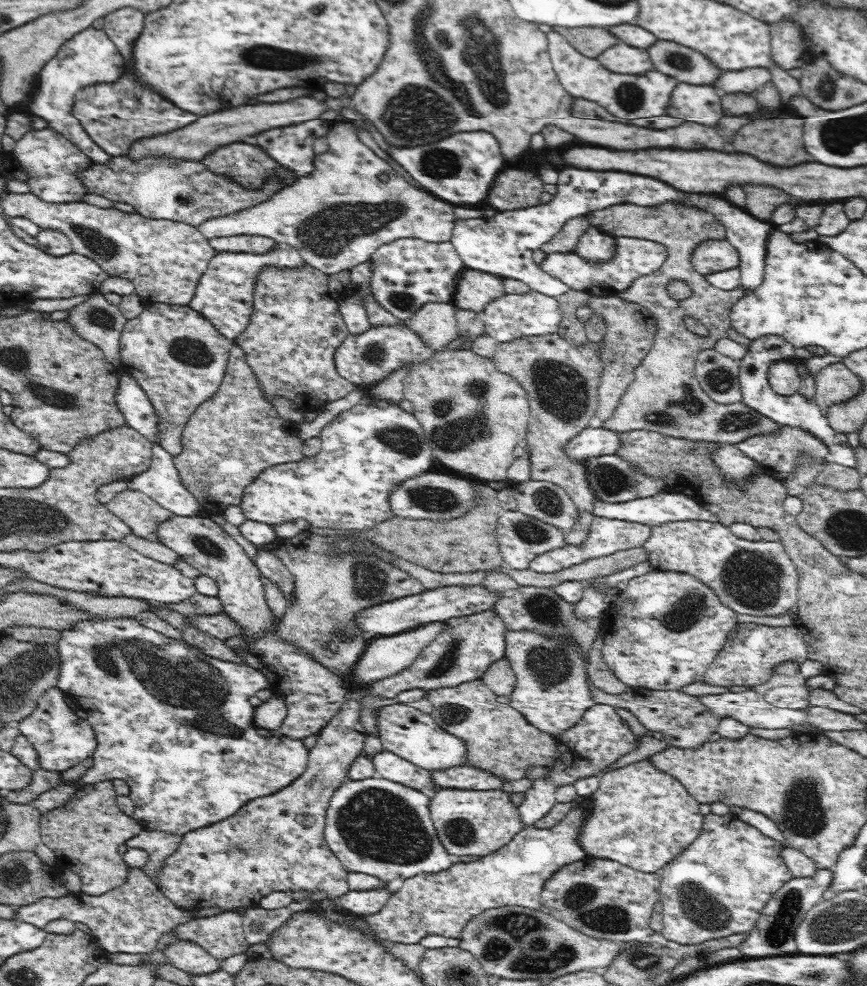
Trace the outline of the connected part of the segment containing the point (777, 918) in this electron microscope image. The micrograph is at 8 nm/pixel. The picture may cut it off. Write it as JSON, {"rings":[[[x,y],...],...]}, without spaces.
{"rings":[[[817,869],[816,874],[810,878],[794,877],[786,882],[778,892],[772,895],[762,910],[762,916],[758,919],[756,926],[737,946],[742,956],[744,958],[766,958],[766,956],[794,954],[797,948],[794,940],[796,927],[806,913],[822,900],[822,894],[832,885],[832,880],[833,869]]]}

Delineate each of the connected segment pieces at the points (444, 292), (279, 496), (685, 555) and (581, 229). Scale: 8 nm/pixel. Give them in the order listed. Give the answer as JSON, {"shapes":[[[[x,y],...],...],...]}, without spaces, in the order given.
{"shapes":[[[[400,238],[382,246],[369,259],[373,270],[370,292],[377,304],[400,320],[408,321],[420,307],[428,302],[453,303],[457,285],[455,278],[466,270],[451,241],[430,243],[418,238]]],[[[358,404],[337,414],[320,431],[321,449],[313,457],[304,457],[298,462],[274,465],[261,472],[245,490],[240,507],[247,520],[278,526],[303,519],[308,530],[372,530],[372,526],[394,518],[389,504],[389,495],[408,478],[431,472],[434,468],[432,447],[425,438],[418,419],[396,404],[386,408],[378,405]]],[[[684,521],[668,522],[662,526],[652,526],[652,536],[645,542],[648,560],[656,571],[672,571],[678,574],[690,574],[700,582],[711,587],[718,595],[719,601],[736,614],[742,616],[784,616],[798,602],[799,573],[795,563],[789,556],[782,542],[749,541],[737,537],[729,529],[718,522]]],[[[585,216],[570,218],[554,236],[545,244],[540,246],[546,255],[555,253],[570,253],[574,251],[580,236],[590,228],[590,223]]]]}

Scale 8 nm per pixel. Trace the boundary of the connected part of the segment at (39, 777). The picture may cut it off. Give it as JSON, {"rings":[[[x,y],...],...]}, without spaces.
{"rings":[[[40,770],[33,771],[31,781],[18,790],[8,790],[4,796],[8,801],[18,804],[30,804],[36,800],[43,792],[48,792],[51,788],[56,788],[62,782],[62,771]]]}

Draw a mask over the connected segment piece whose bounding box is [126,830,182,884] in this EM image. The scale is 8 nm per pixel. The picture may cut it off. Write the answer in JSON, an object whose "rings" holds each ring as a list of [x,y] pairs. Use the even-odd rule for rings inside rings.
{"rings":[[[143,830],[130,838],[126,844],[129,847],[140,848],[147,852],[148,860],[141,868],[141,871],[154,883],[157,884],[157,875],[160,874],[160,868],[178,850],[182,837],[166,832]]]}

